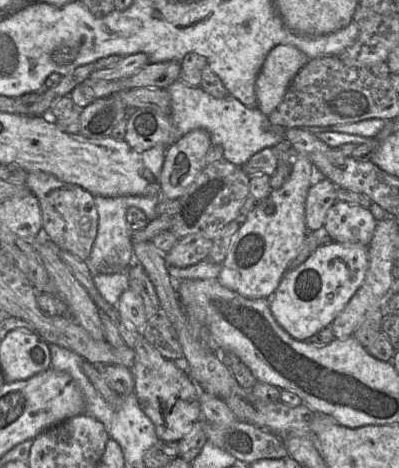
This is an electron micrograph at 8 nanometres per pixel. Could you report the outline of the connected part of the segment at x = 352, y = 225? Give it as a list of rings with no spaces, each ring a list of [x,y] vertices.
[[[336,201],[328,210],[323,227],[334,242],[368,246],[377,222],[369,209]]]

